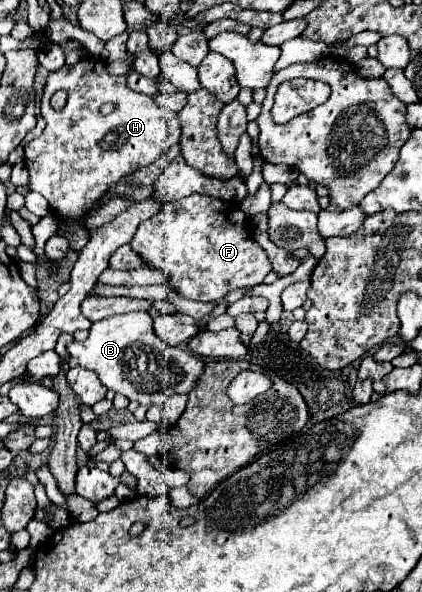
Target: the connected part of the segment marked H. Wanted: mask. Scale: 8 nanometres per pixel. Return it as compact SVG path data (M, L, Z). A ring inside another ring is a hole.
M95 55L83 57L71 67L63 65L61 69L51 71L47 75L43 97L41 97L41 115L45 117L47 127L35 141L29 141L25 145L25 151L27 151L25 165L29 171L29 187L31 191L41 193L49 201L51 209L61 215L67 215L67 213L81 215L81 211L93 207L93 203L97 203L113 183L117 183L127 173L153 163L171 145L177 145L181 137L181 125L175 113L161 109L153 97L133 91L127 85L125 75L111 75L103 59ZM59 89L65 89L69 93L69 99L61 111L55 111L49 105L49 99ZM109 101L113 101L117 107L113 113L103 115L99 107Z

